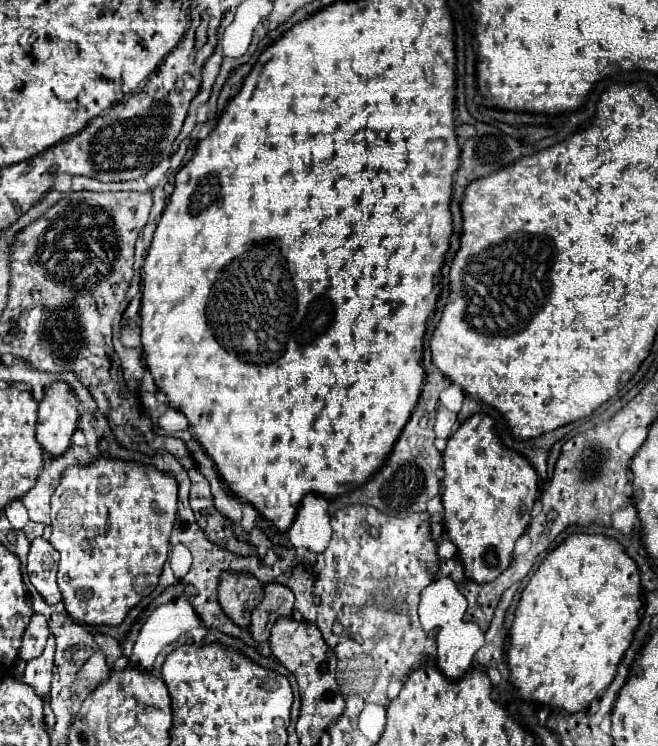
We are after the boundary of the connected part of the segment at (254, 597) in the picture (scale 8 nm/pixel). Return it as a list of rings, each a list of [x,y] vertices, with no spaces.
[[[221,573],[217,591],[223,613],[239,627],[249,627],[251,611],[263,597],[263,585],[249,573]]]

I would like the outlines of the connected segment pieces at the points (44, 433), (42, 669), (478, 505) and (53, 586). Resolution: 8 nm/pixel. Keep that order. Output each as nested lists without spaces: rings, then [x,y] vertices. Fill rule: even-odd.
[[[55,381],[45,389],[39,401],[37,441],[51,457],[61,455],[71,445],[71,435],[79,419],[77,407],[79,401],[65,381]]]
[[[49,635],[47,639],[47,647],[41,653],[41,657],[33,659],[27,663],[25,673],[23,673],[23,681],[33,685],[37,689],[37,695],[45,697],[49,693],[49,685],[51,685],[51,669],[53,669],[53,657],[55,657],[55,637]]]
[[[487,413],[471,415],[447,441],[443,471],[443,523],[449,539],[457,545],[465,575],[475,583],[489,583],[509,567],[513,545],[531,521],[539,477],[525,455],[503,445],[495,431],[495,419]]]
[[[43,537],[31,541],[27,573],[31,577],[33,587],[43,595],[43,599],[53,605],[61,601],[61,589],[57,587],[57,551]]]

